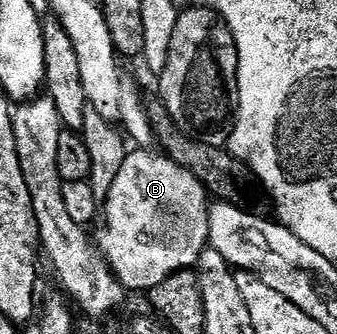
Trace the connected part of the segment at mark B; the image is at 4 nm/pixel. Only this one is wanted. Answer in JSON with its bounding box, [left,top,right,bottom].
[96,148,210,292]

